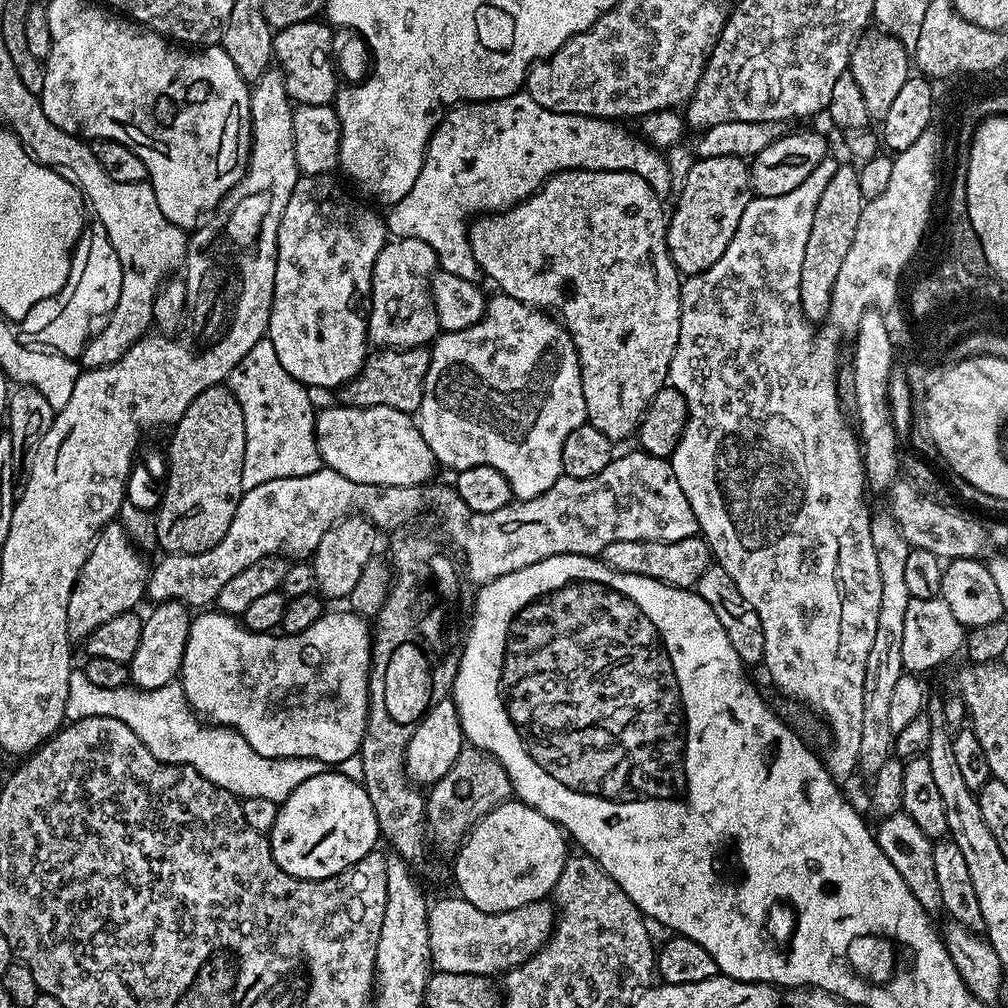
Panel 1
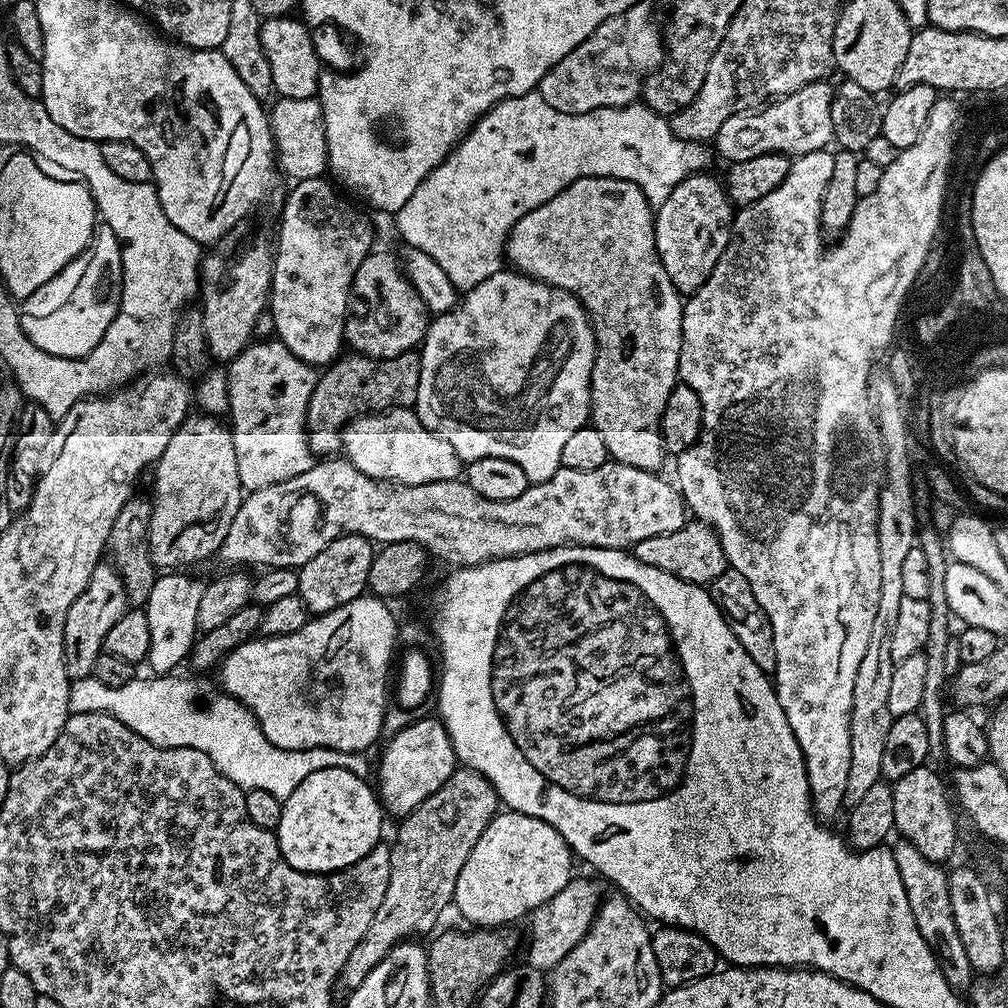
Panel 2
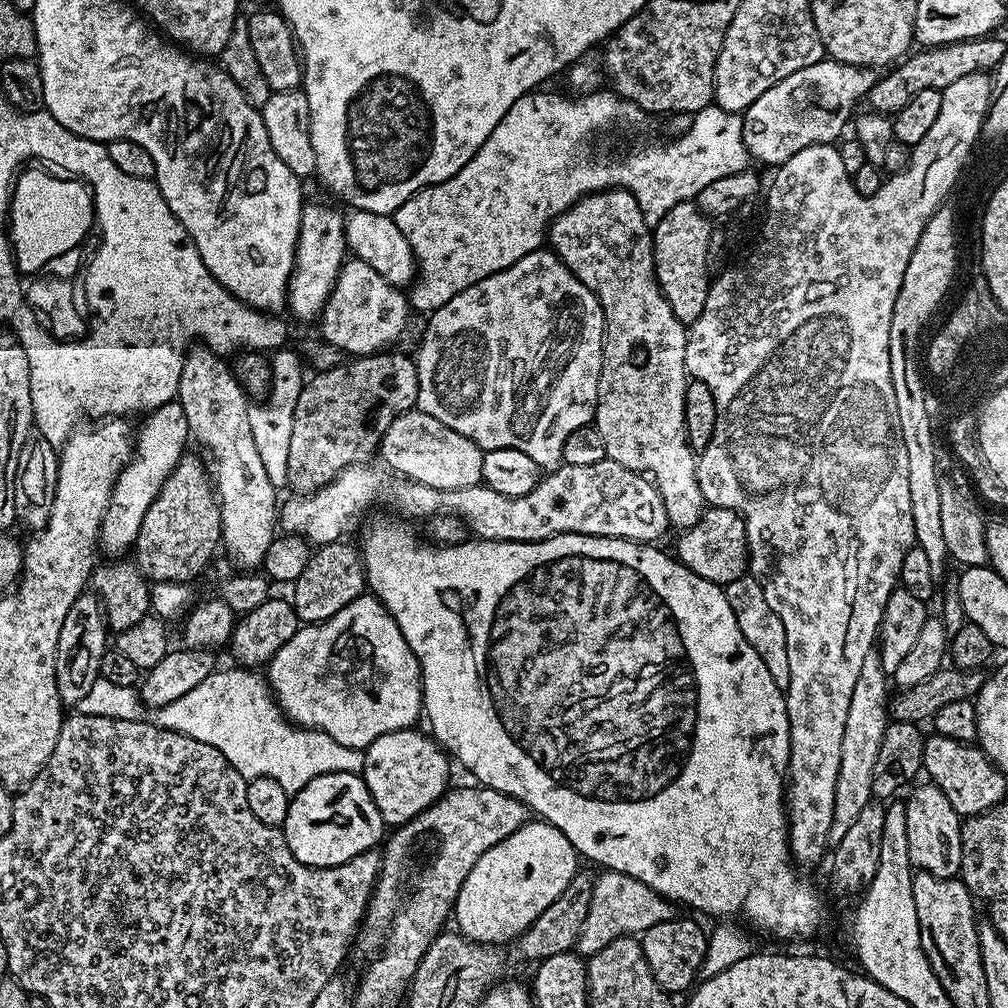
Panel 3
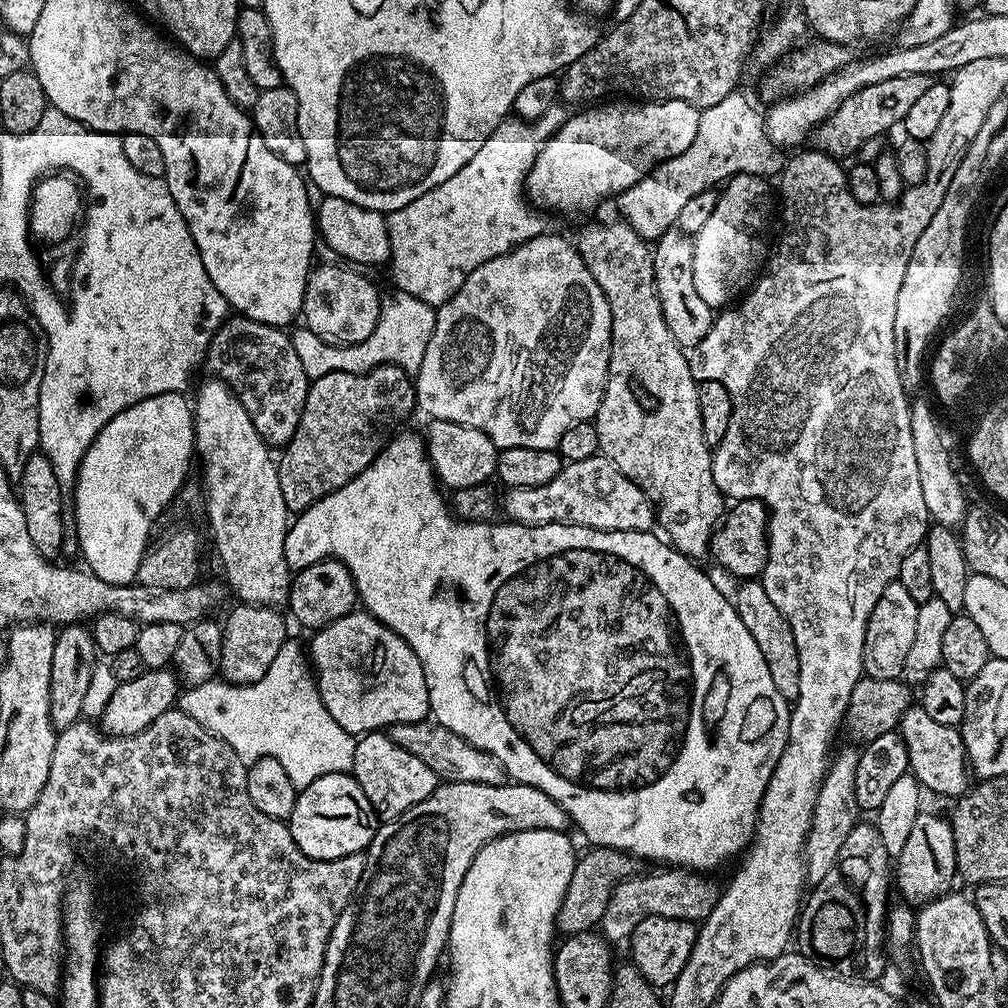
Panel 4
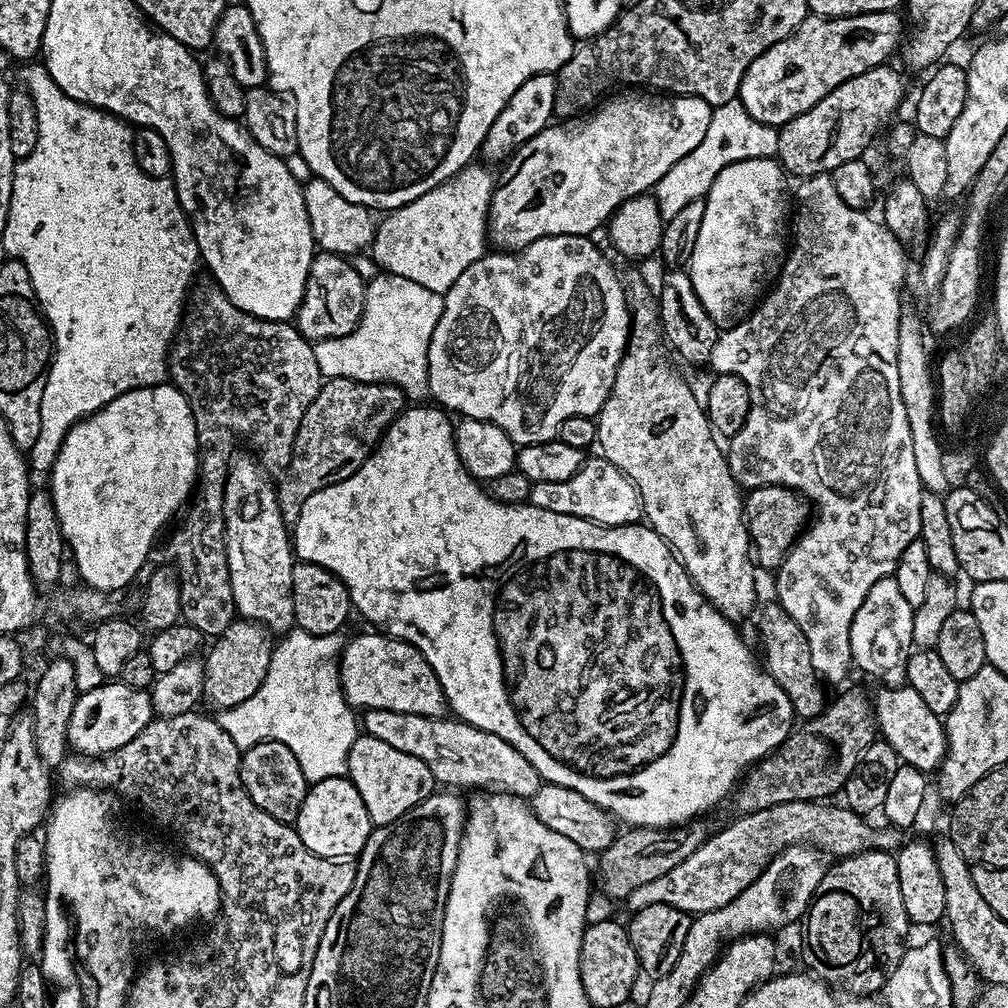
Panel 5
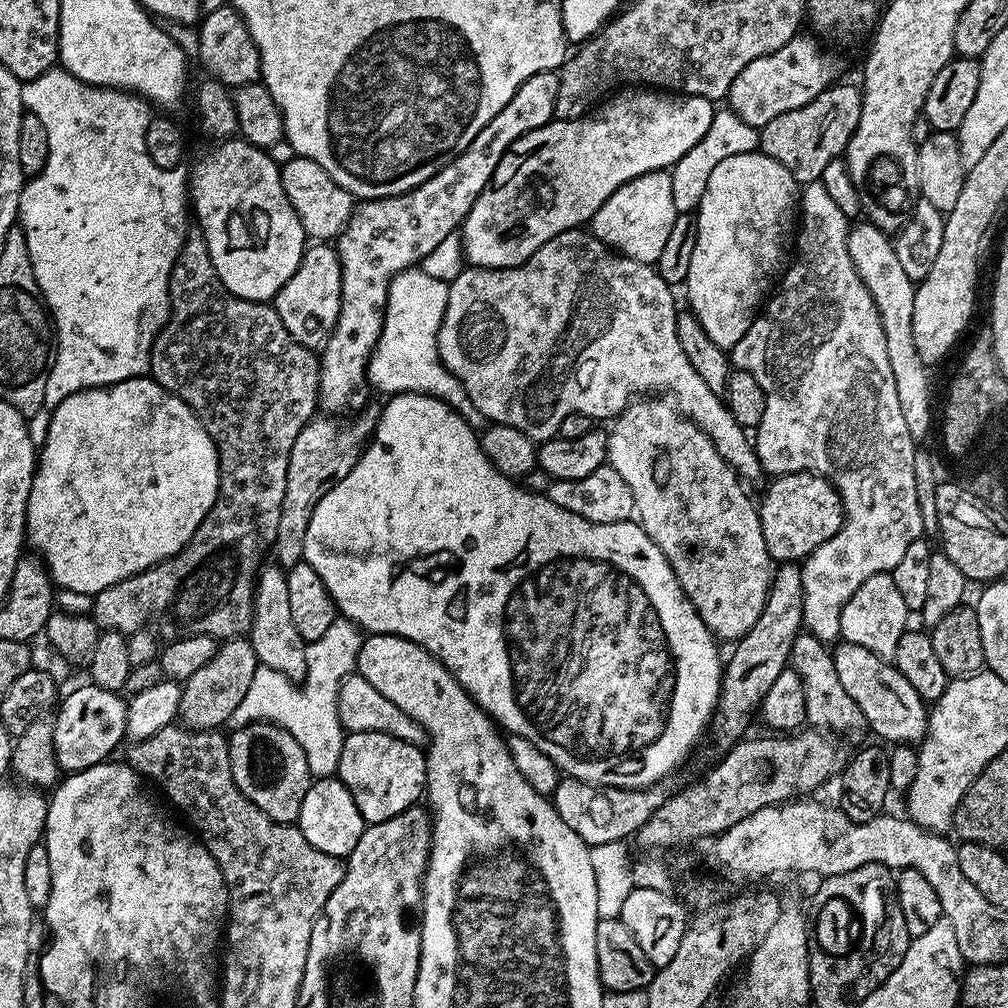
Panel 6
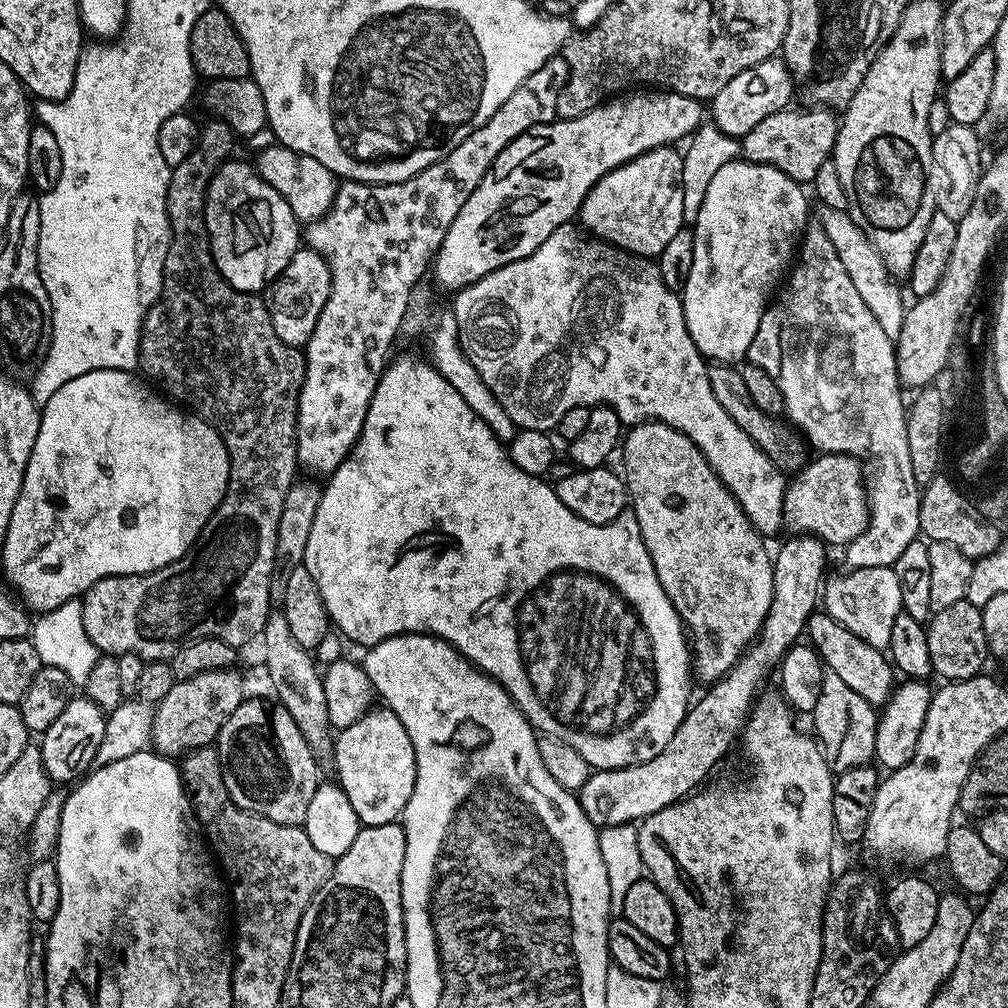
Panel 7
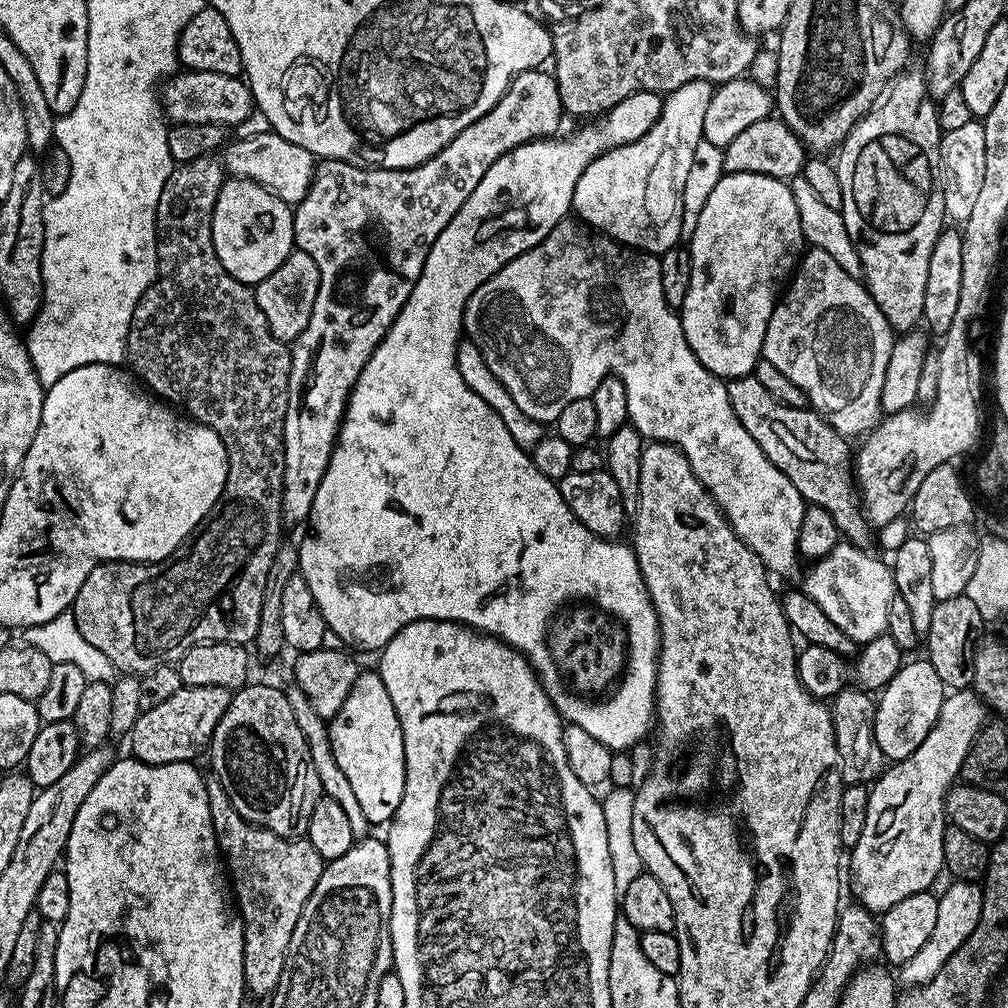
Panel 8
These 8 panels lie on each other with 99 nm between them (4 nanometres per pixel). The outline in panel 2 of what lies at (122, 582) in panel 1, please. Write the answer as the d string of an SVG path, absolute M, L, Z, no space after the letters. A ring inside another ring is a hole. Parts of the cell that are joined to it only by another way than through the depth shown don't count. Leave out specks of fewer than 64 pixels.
M101 562L90 574L90 582L86 582L86 590L74 598L74 606L66 614L66 626L64 627L64 665L69 681L87 680L94 670L94 662L98 662L98 654L104 651L104 639L106 634L110 634L110 626L122 618L122 614L127 612L130 605L128 603L127 592L123 586L123 580L113 568L111 563Z

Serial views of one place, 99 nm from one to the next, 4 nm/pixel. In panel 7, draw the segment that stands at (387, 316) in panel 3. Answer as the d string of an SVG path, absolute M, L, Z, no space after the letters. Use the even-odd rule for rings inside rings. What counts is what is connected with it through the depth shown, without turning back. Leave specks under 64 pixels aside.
M307 246L297 248L290 262L286 262L286 266L266 289L270 322L274 322L274 334L278 334L282 342L298 349L303 349L307 345L314 334L318 314L322 314L322 306L326 306L326 298L330 298L331 281L332 275L326 262L314 249Z

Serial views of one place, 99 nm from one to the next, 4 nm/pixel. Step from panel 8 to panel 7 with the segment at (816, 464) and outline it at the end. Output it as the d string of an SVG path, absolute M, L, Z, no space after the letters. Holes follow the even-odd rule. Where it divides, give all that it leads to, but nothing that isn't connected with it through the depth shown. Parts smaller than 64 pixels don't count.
M712 362L708 364L708 377L710 378L710 390L714 390L714 398L718 398L722 410L726 410L726 414L730 414L730 418L734 418L734 422L738 422L738 426L742 426L746 434L750 434L752 441L771 458L777 468L799 470L804 467L810 456L805 441L787 423L758 410L758 406L750 402L750 393L746 390L745 383L742 382L739 367Z

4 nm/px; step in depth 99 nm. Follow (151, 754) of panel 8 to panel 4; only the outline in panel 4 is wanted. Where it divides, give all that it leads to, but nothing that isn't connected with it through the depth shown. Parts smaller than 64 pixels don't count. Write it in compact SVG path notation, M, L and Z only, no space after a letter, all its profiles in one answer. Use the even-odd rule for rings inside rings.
M243 602L235 606L237 608L222 620L224 633L218 672L229 684L253 684L258 682L258 678L262 678L262 674L266 674L266 670L270 670L270 662L278 658L278 650L282 650L282 646L290 638L289 621L283 611L275 608Z

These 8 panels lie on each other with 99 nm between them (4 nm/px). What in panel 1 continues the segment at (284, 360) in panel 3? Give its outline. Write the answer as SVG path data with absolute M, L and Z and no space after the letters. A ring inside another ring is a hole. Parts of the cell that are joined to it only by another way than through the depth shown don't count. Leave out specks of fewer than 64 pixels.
M267 338L254 342L250 346L250 354L234 366L234 370L226 381L226 386L238 398L238 406L242 406L242 418L246 426L246 454L242 462L242 486L244 489L262 486L262 482L270 482L274 478L294 478L314 474L322 467L320 451L316 445L316 413L312 408L309 389L299 384L294 377L286 374L282 362L278 362L278 354L274 350L274 342Z

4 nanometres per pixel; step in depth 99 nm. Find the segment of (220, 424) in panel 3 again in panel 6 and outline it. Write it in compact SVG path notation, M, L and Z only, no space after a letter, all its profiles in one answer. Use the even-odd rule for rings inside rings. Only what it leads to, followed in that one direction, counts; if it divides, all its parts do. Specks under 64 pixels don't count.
M275 562L265 563L256 574L250 639L259 663L270 666L270 670L278 670L278 674L287 680L303 681L306 674L306 641L302 634L298 634L292 621L285 569Z

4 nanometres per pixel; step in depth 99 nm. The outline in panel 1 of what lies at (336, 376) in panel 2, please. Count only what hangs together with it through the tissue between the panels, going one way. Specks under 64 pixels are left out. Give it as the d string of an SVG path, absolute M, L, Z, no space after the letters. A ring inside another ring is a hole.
M424 346L369 351L359 374L338 389L339 403L349 408L390 406L394 410L402 410L409 414L419 413L426 382L426 370L430 370L431 357L431 351Z

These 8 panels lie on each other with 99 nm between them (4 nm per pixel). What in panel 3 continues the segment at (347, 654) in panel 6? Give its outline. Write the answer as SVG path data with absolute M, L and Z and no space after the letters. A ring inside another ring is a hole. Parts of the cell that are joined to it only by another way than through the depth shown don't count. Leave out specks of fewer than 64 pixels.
M243 666L231 667L221 667L212 672L210 678L198 682L194 690L182 694L182 698L174 698L174 702L155 709L155 723L168 732L181 732L190 738L198 738L198 742L206 742L222 750L222 754L226 754L226 762L230 762L230 766L234 766L234 770L238 770L238 774L242 774L245 780L253 780L259 776L274 778L282 786L282 790L289 794L301 792L310 781L322 774L363 773L364 753L361 749L342 746L334 742L330 734L314 728L301 728L291 723L280 711L280 705L276 703L263 675Z

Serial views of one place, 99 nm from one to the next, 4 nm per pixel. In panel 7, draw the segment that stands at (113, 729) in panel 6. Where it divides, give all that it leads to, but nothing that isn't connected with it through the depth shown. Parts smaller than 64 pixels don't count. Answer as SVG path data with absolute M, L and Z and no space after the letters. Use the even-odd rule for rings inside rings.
M73 698L38 740L48 777L57 785L79 781L93 767L98 746L102 746L102 734L106 734L106 713L92 700Z

